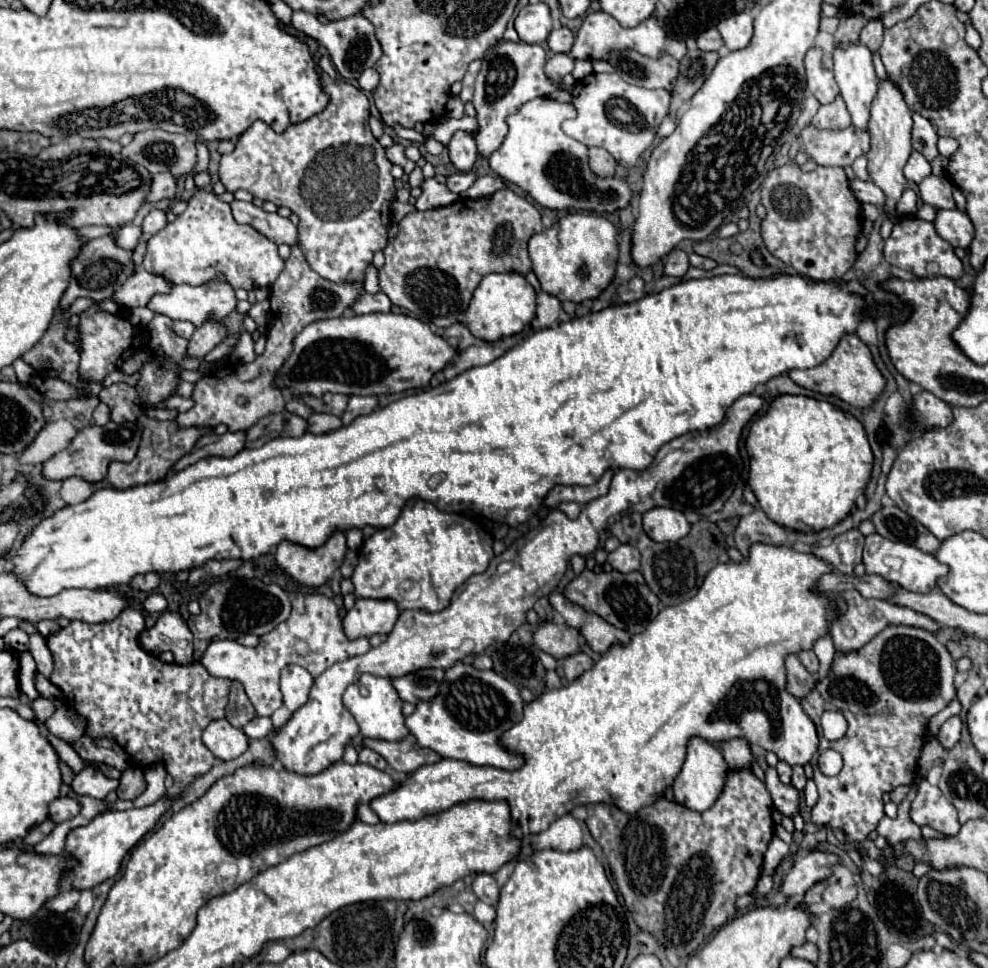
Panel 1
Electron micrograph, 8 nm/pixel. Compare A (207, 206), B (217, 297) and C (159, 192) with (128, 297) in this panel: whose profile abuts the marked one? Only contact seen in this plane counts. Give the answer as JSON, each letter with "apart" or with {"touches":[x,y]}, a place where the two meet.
{"A":{"touches":[158,274]},"B":{"touches":[160,293]},"C":"apart"}

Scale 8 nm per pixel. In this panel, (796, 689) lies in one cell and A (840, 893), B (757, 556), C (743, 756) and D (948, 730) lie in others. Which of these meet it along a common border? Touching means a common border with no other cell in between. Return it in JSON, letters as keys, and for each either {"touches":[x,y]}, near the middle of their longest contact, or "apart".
{"A":"apart","B":{"touches":[785,677]},"C":"apart","D":"apart"}

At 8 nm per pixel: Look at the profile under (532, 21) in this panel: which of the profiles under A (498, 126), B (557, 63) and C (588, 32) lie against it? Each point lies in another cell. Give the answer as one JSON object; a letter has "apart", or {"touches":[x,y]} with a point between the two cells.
{"A":{"touches":[531,43]},"B":"apart","C":"apart"}

